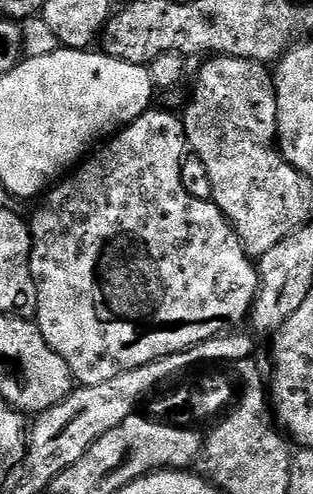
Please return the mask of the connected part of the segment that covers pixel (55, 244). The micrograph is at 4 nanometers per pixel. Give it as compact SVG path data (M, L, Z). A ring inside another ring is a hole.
M158 106L152 107L142 112L126 128L120 128L95 151L92 151L74 171L64 175L38 201L39 209L36 210L35 217L30 217L29 220L31 273L35 275L37 286L37 310L33 319L38 324L45 342L49 342L49 346L53 346L53 350L57 350L61 358L65 358L65 366L69 366L72 377L80 385L89 386L97 386L109 378L117 378L117 374L125 374L125 370L137 370L137 366L145 366L145 362L183 352L194 344L224 335L228 330L234 329L231 328L234 324L241 323L250 312L252 315L256 307L255 295L259 292L259 270L256 261L247 255L247 249L240 242L233 226L224 218L214 202L193 198L193 194L189 194L189 190L181 186L181 162L184 156L188 155L189 145L187 137L183 134L182 119L178 115L162 112Z

